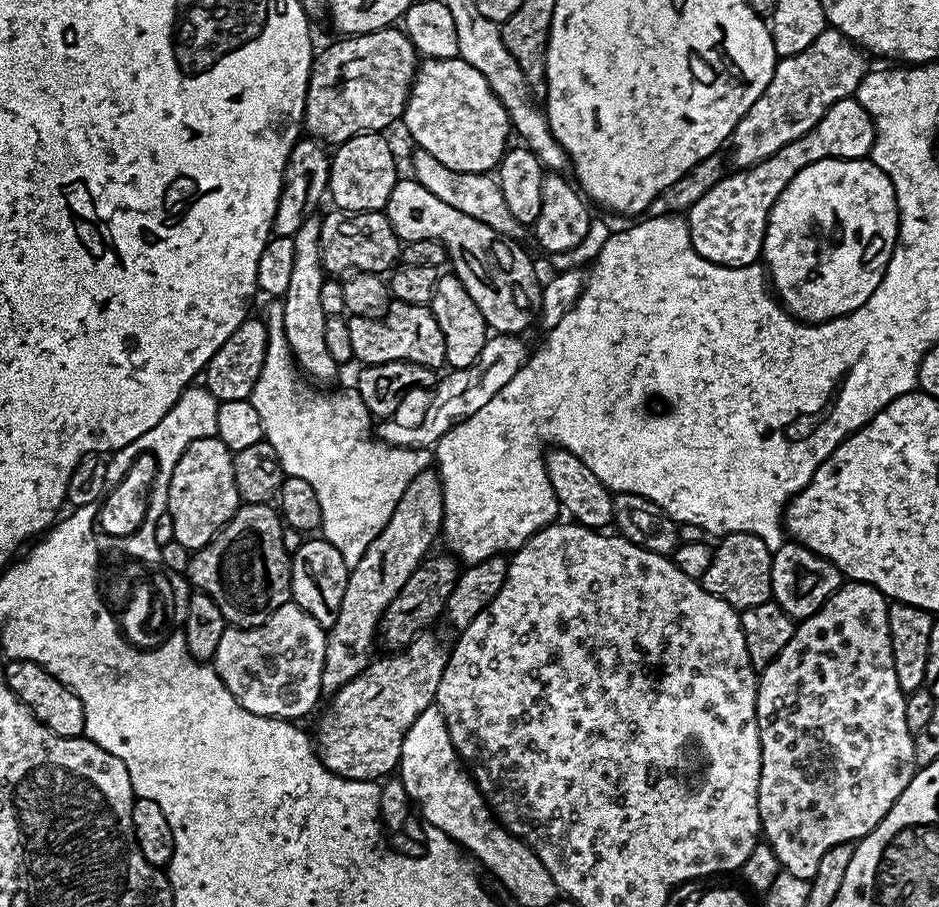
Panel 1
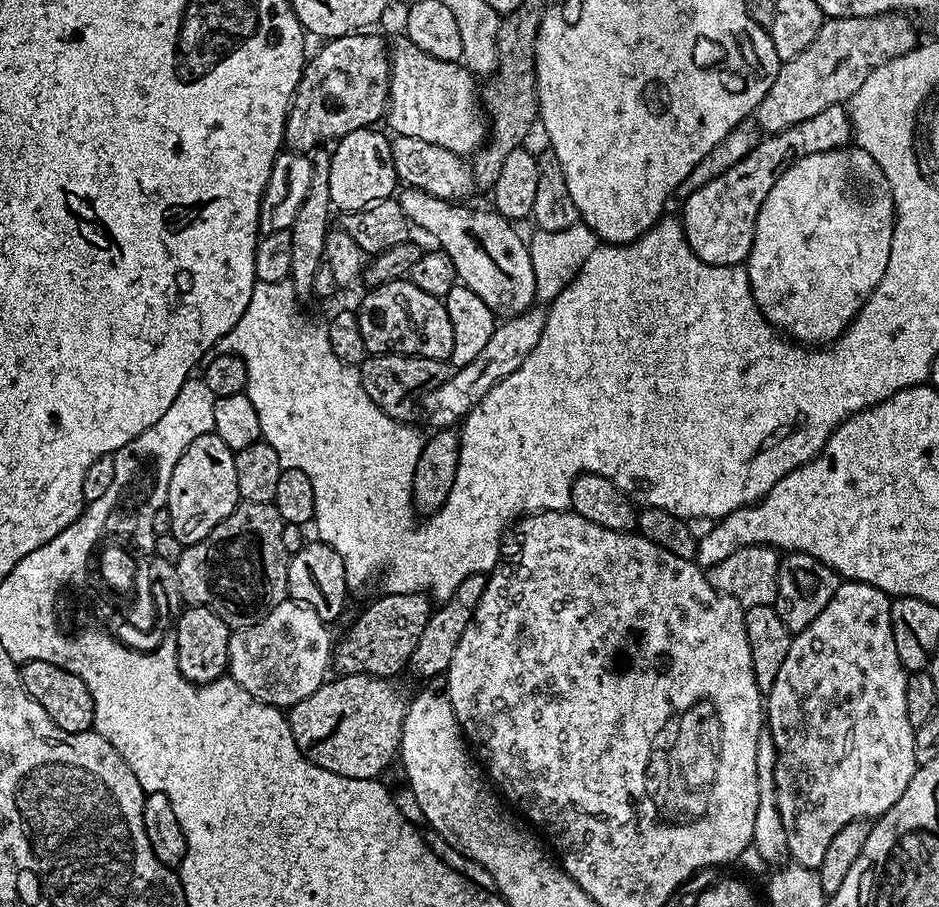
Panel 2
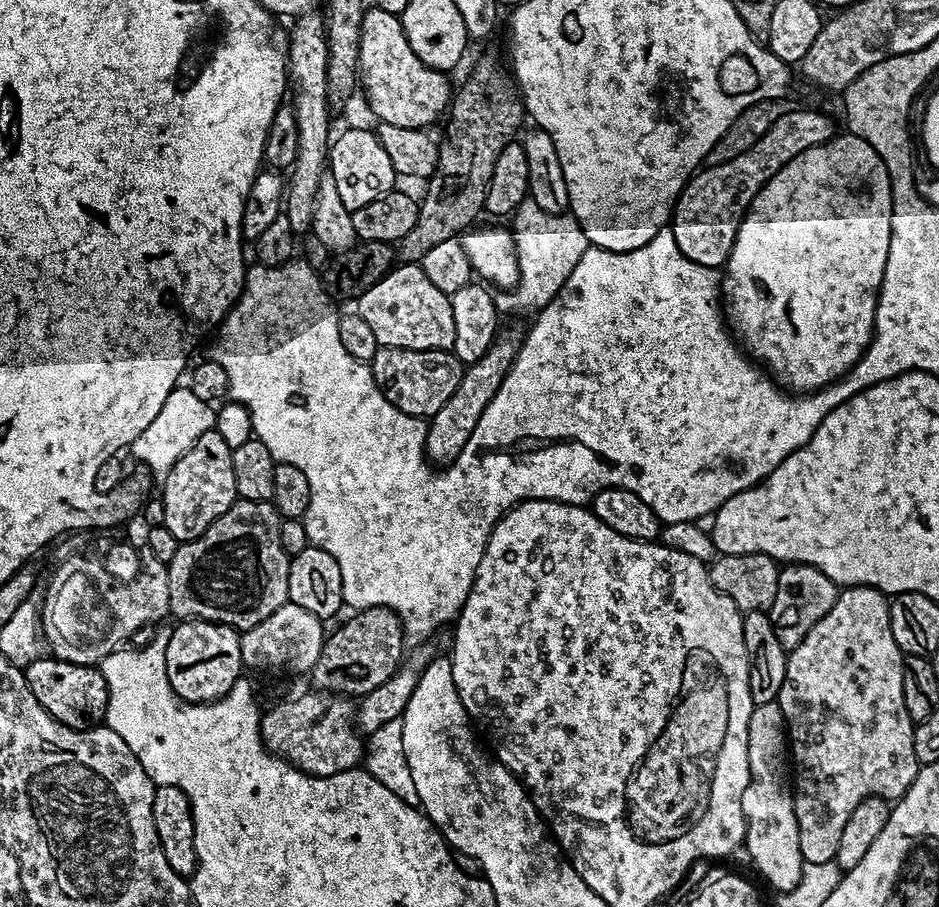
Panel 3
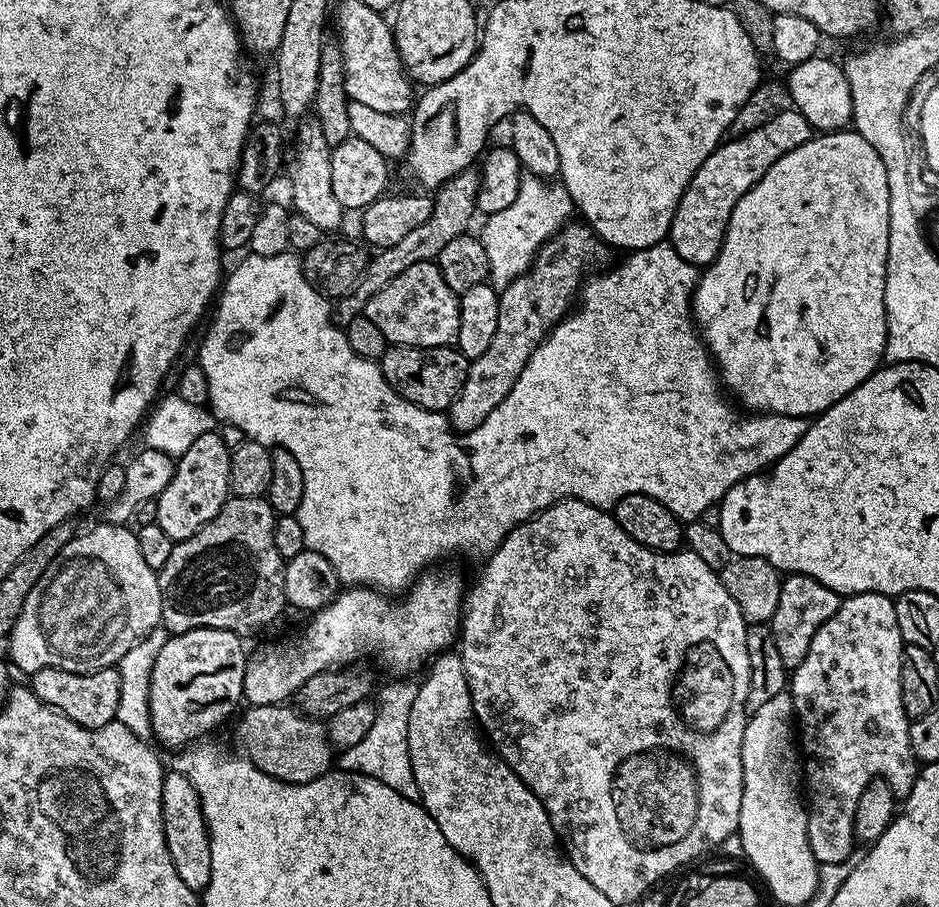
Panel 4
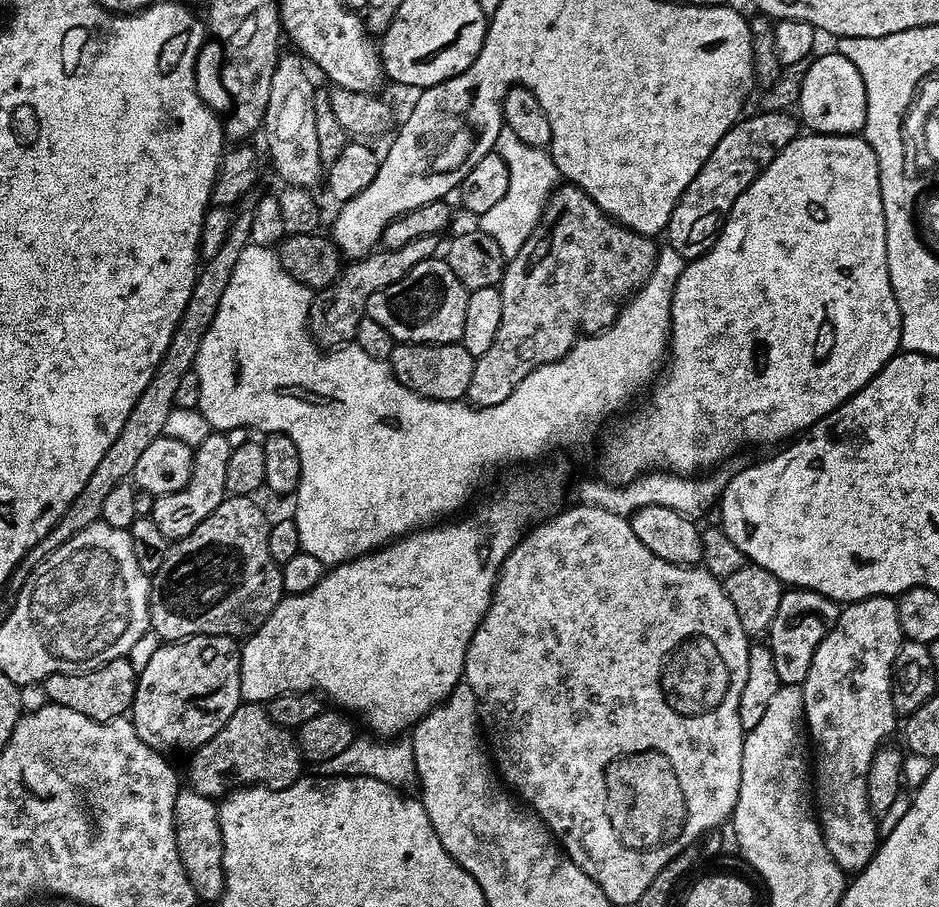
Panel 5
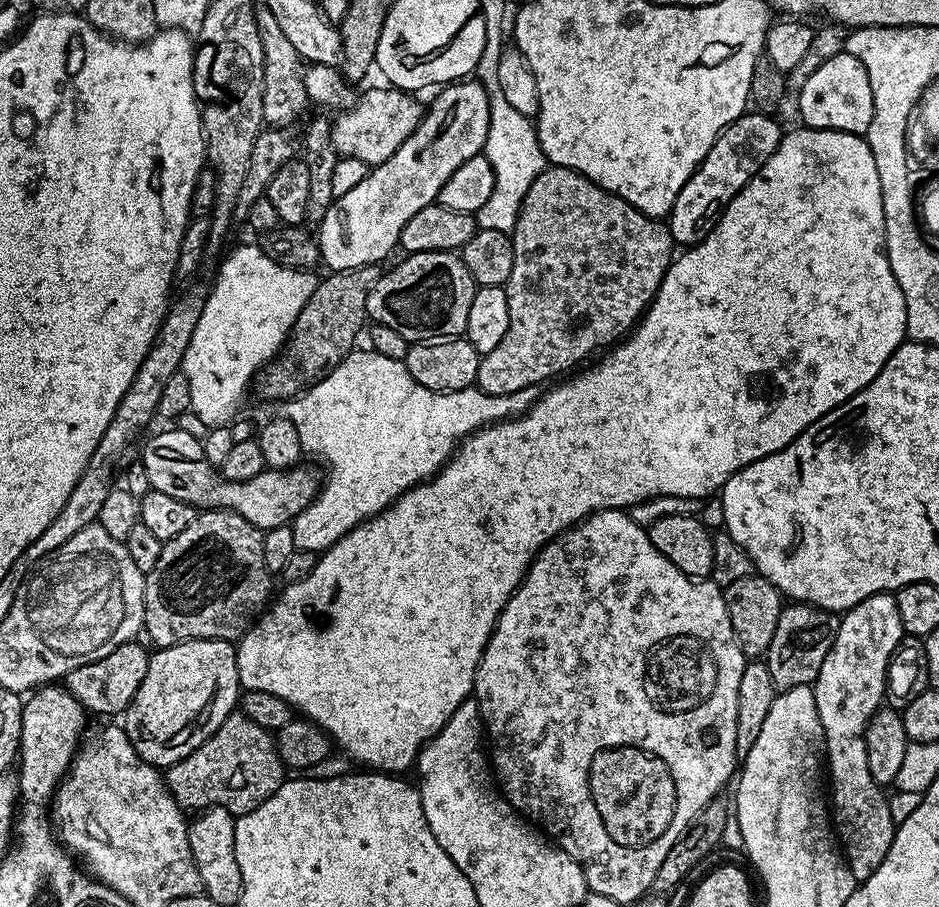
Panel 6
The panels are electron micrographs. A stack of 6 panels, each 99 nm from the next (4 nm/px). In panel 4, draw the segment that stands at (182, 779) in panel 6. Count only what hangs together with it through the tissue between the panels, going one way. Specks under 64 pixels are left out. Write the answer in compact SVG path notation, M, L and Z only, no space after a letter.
M287 703L253 704L239 713L240 721L236 724L236 736L244 747L243 755L258 770L270 774L287 784L305 784L314 778L325 775L333 767L334 749L328 740L328 729L321 721L312 719Z

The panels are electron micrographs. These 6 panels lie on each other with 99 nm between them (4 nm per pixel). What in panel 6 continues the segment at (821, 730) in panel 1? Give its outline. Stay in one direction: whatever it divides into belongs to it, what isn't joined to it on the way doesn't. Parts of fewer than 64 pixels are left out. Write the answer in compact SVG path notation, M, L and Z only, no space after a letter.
M879 592L858 602L858 606L849 608L839 617L830 654L826 654L826 662L822 662L822 670L818 670L818 678L811 684L814 704L818 706L818 718L824 731L823 755L826 757L826 776L827 779L828 776L832 779L830 819L842 855L848 862L850 874L857 882L870 878L870 874L874 874L874 870L882 866L894 842L898 827L897 817L892 817L892 808L884 797L885 789L870 776L870 762L866 762L864 735L870 718L885 703L886 670L898 642L904 636L902 618L898 618L898 606L893 593Z

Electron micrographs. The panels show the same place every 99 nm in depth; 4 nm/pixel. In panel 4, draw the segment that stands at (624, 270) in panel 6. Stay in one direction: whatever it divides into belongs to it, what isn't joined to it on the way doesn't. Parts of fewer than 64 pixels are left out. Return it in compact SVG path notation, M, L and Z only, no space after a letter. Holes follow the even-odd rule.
M568 222L554 233L539 249L527 272L514 278L501 292L498 302L498 327L490 347L468 366L468 377L456 401L446 410L449 424L457 433L474 430L510 394L514 382L522 374L530 354L549 332L568 315L577 303L588 267L606 251L599 236L587 223ZM585 271L585 272L584 272ZM573 303L573 304L572 304ZM572 304L572 305L571 305Z

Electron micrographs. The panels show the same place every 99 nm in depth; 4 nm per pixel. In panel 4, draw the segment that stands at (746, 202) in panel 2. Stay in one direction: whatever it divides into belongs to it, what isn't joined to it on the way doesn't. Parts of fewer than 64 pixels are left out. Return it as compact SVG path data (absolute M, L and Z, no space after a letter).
M793 110L778 114L778 118L770 118L770 122L758 126L758 130L725 139L710 154L710 158L702 162L678 202L670 229L672 248L678 250L686 262L697 266L712 264L720 252L730 214L734 214L734 206L738 206L738 198L749 192L766 174L766 170L782 158L782 154L790 154L790 150L802 146L813 135L810 121L800 111Z

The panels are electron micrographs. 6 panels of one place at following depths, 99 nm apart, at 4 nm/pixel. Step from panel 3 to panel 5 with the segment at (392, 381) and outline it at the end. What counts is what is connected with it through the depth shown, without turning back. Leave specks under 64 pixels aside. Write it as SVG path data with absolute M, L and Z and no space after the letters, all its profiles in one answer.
M400 342L393 347L388 363L392 366L396 381L419 396L425 396L431 400L464 400L468 394L470 378L474 378L476 357L472 356L470 350L466 350L460 342L455 344L405 344Z

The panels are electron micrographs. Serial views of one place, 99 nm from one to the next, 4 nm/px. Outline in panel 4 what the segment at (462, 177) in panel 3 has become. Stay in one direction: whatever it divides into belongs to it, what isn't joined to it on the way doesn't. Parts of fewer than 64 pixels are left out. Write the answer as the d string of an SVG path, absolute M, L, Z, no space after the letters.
M476 170L460 172L453 180L447 180L440 185L434 196L432 217L426 222L422 222L422 226L410 230L410 234L406 234L406 238L401 238L394 246L379 249L369 259L364 275L357 281L356 287L335 301L336 320L340 326L346 326L356 316L361 315L368 299L374 294L378 294L378 290L382 290L382 286L394 282L394 278L398 278L398 274L402 274L402 270L410 270L410 266L418 266L418 262L435 261L439 257L440 251L452 239L463 236L469 231L468 223L471 222L472 216L477 215L476 199L479 185L480 173Z

